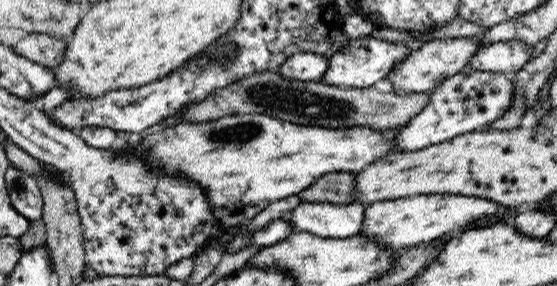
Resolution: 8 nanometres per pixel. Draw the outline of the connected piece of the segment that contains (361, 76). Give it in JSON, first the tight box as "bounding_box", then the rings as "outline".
{"bounding_box":[318,35,413,88],"outline":[[[371,35],[364,38],[354,39],[347,48],[335,53],[328,59],[328,69],[318,79],[326,85],[341,88],[369,88],[376,81],[384,79],[390,73],[390,69],[400,63],[410,53],[413,45],[392,45],[380,39],[374,39]]]}

